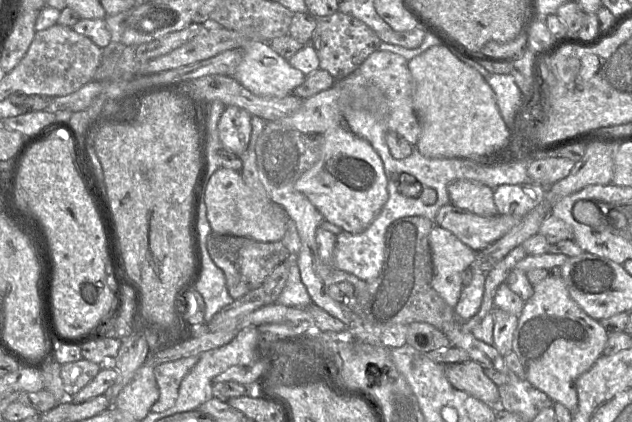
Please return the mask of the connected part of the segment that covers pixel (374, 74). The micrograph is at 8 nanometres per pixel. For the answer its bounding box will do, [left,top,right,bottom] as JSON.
[274,51,421,146]

